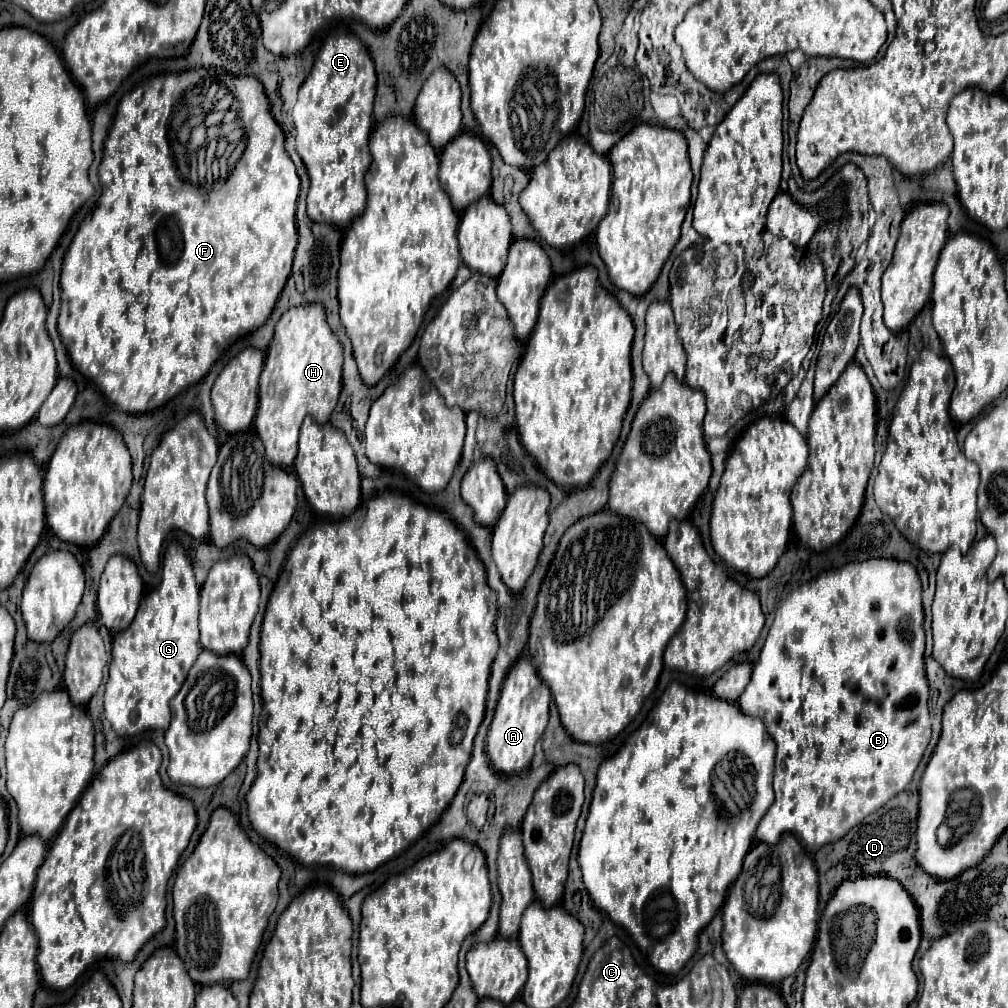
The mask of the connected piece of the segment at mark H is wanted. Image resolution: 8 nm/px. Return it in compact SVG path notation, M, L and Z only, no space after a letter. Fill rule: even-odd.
M322 304L296 306L282 314L276 324L274 338L266 350L264 370L260 376L256 432L266 446L270 462L290 468L296 460L296 434L306 416L320 424L330 420L342 388L344 348L332 334Z

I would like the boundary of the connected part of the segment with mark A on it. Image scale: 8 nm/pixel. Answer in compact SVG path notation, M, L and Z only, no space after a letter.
M526 658L516 662L516 666L512 666L512 670L508 672L508 678L504 680L496 714L486 738L488 762L496 772L512 776L512 774L520 774L530 766L534 758L534 746L544 734L548 724L550 700L552 700L550 690L544 686L534 666Z

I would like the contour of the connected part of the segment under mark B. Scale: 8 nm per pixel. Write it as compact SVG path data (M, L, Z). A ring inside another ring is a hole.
M864 560L864 562L850 562L838 570L830 570L820 574L816 580L803 584L788 594L782 601L780 608L776 610L774 624L768 632L768 638L764 642L764 648L760 652L760 658L754 666L752 680L742 692L738 706L744 714L756 716L764 722L768 734L776 742L776 762L774 762L774 792L776 800L768 814L760 820L756 838L760 842L778 842L782 834L796 834L800 842L808 848L820 848L828 842L836 842L836 838L842 838L848 830L852 830L856 824L860 824L866 816L876 812L880 806L884 806L892 796L906 790L910 784L914 770L920 764L920 758L930 742L930 714L928 714L928 680L924 674L924 610L922 610L922 584L918 578L918 572L914 564L902 562L902 560ZM790 754L790 770L784 764ZM802 770L812 770L812 774L800 774Z

